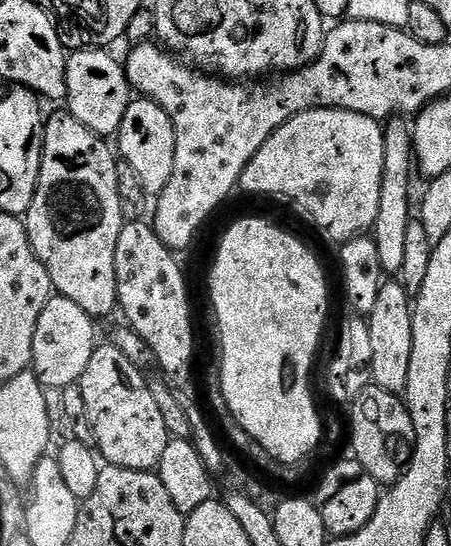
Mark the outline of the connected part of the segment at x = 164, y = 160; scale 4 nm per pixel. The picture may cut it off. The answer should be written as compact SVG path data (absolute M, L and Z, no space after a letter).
M132 98L125 121L121 121L117 142L118 154L123 161L133 165L141 185L145 185L147 196L158 197L173 177L173 159L177 157L177 137L169 113L152 99Z

